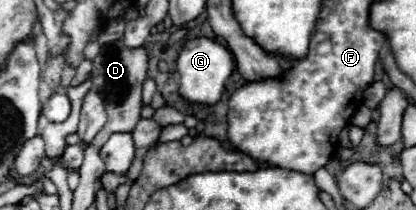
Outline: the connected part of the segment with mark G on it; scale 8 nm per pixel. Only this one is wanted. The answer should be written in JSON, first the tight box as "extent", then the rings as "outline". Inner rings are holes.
{"extent":[176,37,234,105],"outline":[[[196,37],[184,43],[184,47],[178,53],[176,59],[176,69],[180,73],[180,95],[192,103],[204,103],[204,105],[214,105],[224,91],[226,79],[230,77],[234,69],[232,53],[222,47],[220,43],[206,39],[206,37]]]}

